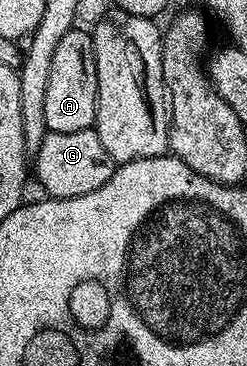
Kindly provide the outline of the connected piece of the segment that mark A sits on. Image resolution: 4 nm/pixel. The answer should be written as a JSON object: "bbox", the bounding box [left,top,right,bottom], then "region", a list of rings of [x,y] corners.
{"bbox":[44,29,98,133],"region":[[[71,29],[60,37],[56,51],[52,53],[52,73],[48,73],[48,93],[44,93],[44,121],[47,131],[76,133],[88,131],[94,126],[98,108],[98,78],[94,37],[89,30]]]}

